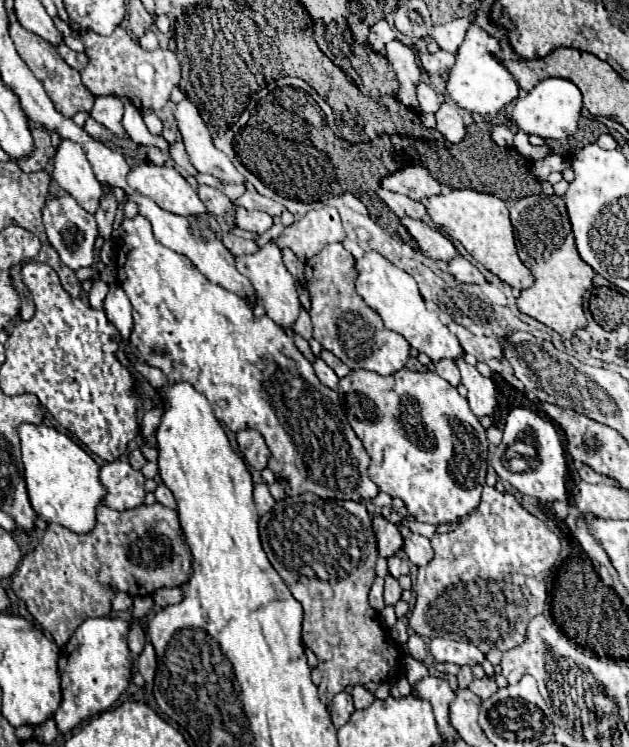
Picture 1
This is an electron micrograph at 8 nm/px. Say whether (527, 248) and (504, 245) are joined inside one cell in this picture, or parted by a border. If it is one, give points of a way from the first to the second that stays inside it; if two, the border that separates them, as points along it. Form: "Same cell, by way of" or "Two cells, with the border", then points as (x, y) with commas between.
Two cells, with the border (508, 202), (518, 255), (522, 263), (532, 272), (535, 279), (534, 284), (529, 289), (518, 292)

